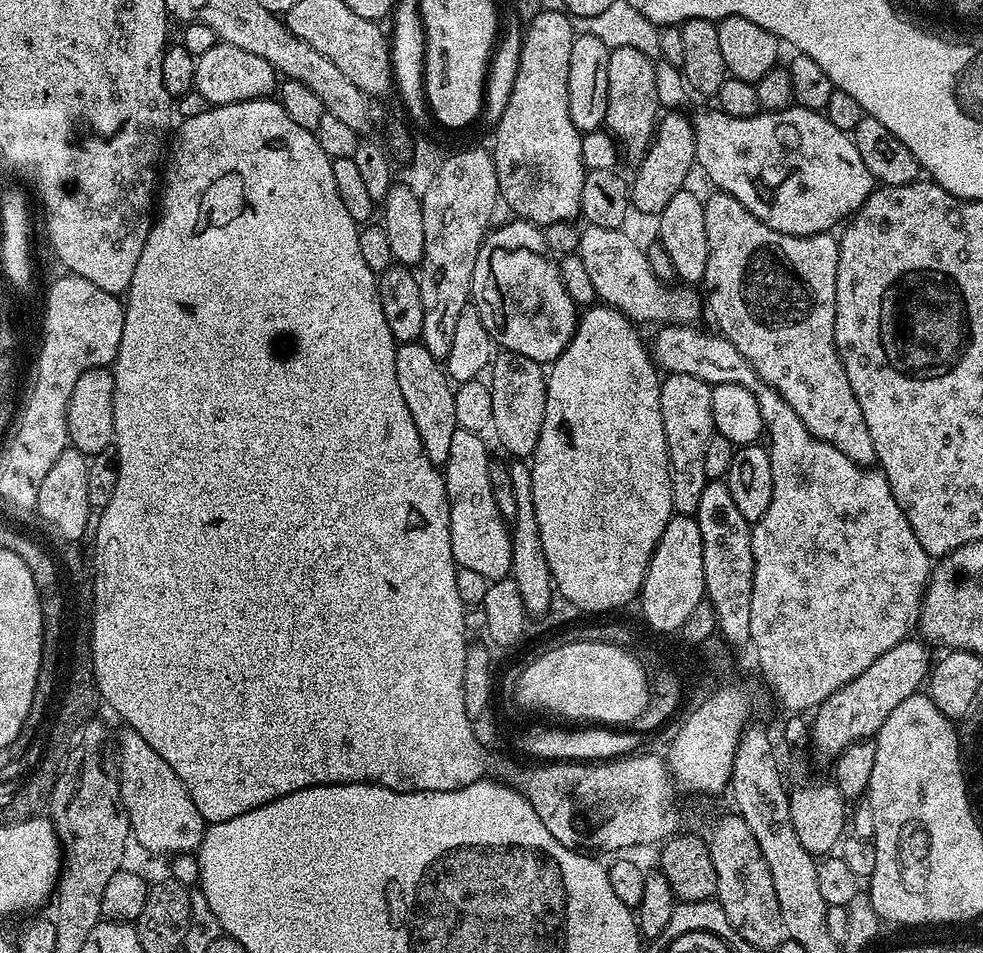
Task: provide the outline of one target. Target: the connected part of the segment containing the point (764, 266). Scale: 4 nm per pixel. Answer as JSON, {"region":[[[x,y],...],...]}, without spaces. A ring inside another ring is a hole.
{"region":[[[719,190],[713,191],[704,200],[704,217],[706,218],[706,242],[708,243],[708,257],[706,258],[706,274],[702,281],[703,291],[706,293],[706,308],[712,311],[712,316],[716,319],[716,324],[722,335],[731,342],[734,347],[750,362],[750,366],[757,374],[763,378],[772,389],[780,394],[783,400],[798,414],[800,421],[820,440],[827,444],[832,444],[846,458],[850,458],[856,464],[865,466],[871,465],[876,460],[874,446],[870,442],[870,430],[866,426],[866,418],[862,416],[862,406],[858,404],[858,398],[854,390],[850,390],[850,378],[846,378],[846,370],[842,366],[840,352],[836,349],[836,339],[834,338],[834,322],[836,321],[836,271],[838,270],[838,250],[840,241],[835,235],[827,232],[819,232],[817,236],[791,236],[782,234],[770,226],[763,224],[738,198],[734,198],[728,192]]]}

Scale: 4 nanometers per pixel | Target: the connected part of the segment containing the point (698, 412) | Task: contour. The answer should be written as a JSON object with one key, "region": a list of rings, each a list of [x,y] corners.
{"region":[[[677,372],[660,381],[660,405],[668,443],[668,468],[672,471],[672,510],[678,516],[695,516],[702,490],[708,485],[706,446],[715,433],[710,410],[711,387],[690,374]]]}

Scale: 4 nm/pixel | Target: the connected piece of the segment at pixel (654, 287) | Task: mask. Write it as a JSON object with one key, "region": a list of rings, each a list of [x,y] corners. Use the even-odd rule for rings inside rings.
{"region":[[[591,226],[585,227],[579,233],[580,245],[578,254],[582,258],[582,262],[585,264],[590,278],[594,281],[594,290],[597,297],[607,307],[618,309],[623,316],[628,317],[633,322],[641,322],[640,320],[660,320],[659,322],[663,322],[664,324],[688,326],[693,322],[699,321],[696,319],[700,316],[700,308],[702,312],[701,293],[692,286],[672,288],[676,286],[669,286],[665,281],[657,278],[654,270],[650,270],[650,262],[648,261],[645,249],[643,247],[639,248],[626,233],[627,231],[619,228],[593,228]]]}

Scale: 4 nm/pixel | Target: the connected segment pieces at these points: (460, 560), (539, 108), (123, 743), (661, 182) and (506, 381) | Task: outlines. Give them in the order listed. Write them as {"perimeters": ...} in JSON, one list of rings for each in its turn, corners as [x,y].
{"perimeters":[[[[457,427],[454,439],[450,442],[450,454],[447,464],[443,465],[442,475],[444,485],[448,491],[448,505],[450,506],[450,542],[452,553],[457,565],[476,576],[481,576],[484,582],[493,582],[507,577],[512,570],[512,537],[510,528],[498,512],[497,503],[490,488],[490,448],[483,435]]],[[[541,10],[523,29],[518,78],[514,78],[514,90],[506,102],[506,110],[494,126],[496,148],[493,147],[491,153],[498,174],[500,200],[508,203],[522,219],[540,226],[572,222],[580,216],[582,182],[586,169],[582,156],[582,134],[570,118],[568,101],[570,46],[574,35],[574,24],[571,22],[564,12]]],[[[121,727],[118,763],[120,766],[120,800],[128,814],[128,827],[135,843],[154,857],[171,858],[192,854],[199,849],[206,822],[190,798],[186,786],[166,766],[166,761],[132,728]]],[[[680,110],[667,111],[658,121],[653,141],[648,151],[637,165],[637,172],[630,180],[630,204],[646,215],[655,217],[674,198],[674,194],[684,191],[688,170],[695,165],[696,132],[692,121]]],[[[499,351],[491,361],[488,375],[488,385],[492,398],[492,425],[493,431],[499,438],[501,449],[514,455],[514,458],[531,457],[538,444],[538,436],[542,430],[542,422],[545,418],[545,390],[547,388],[546,372],[543,365],[534,363],[524,355],[513,352]]]]}

